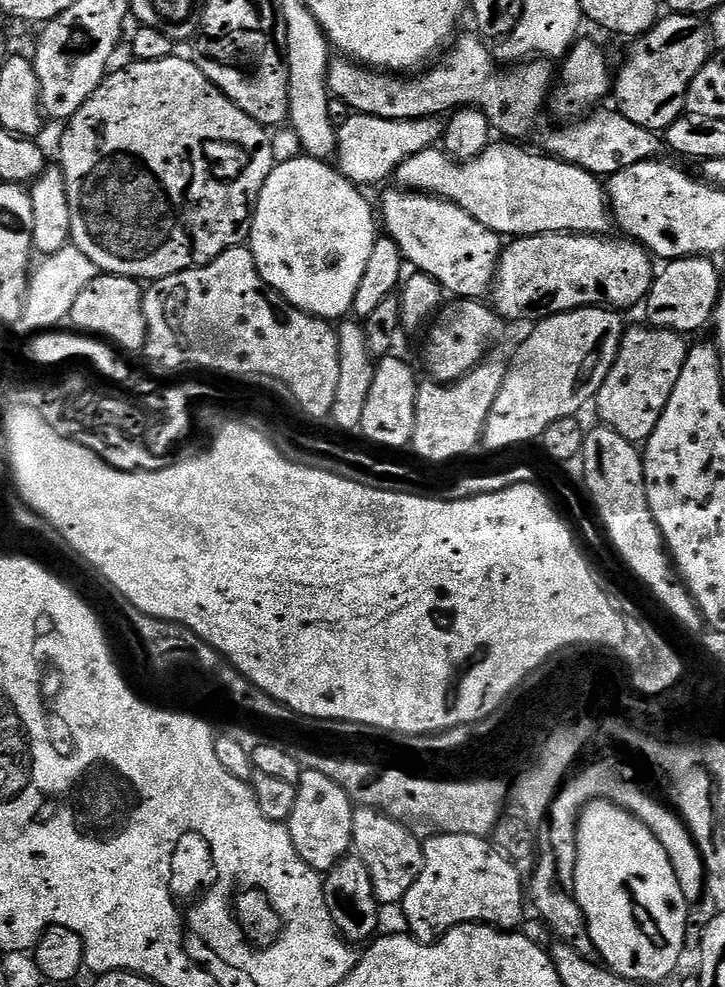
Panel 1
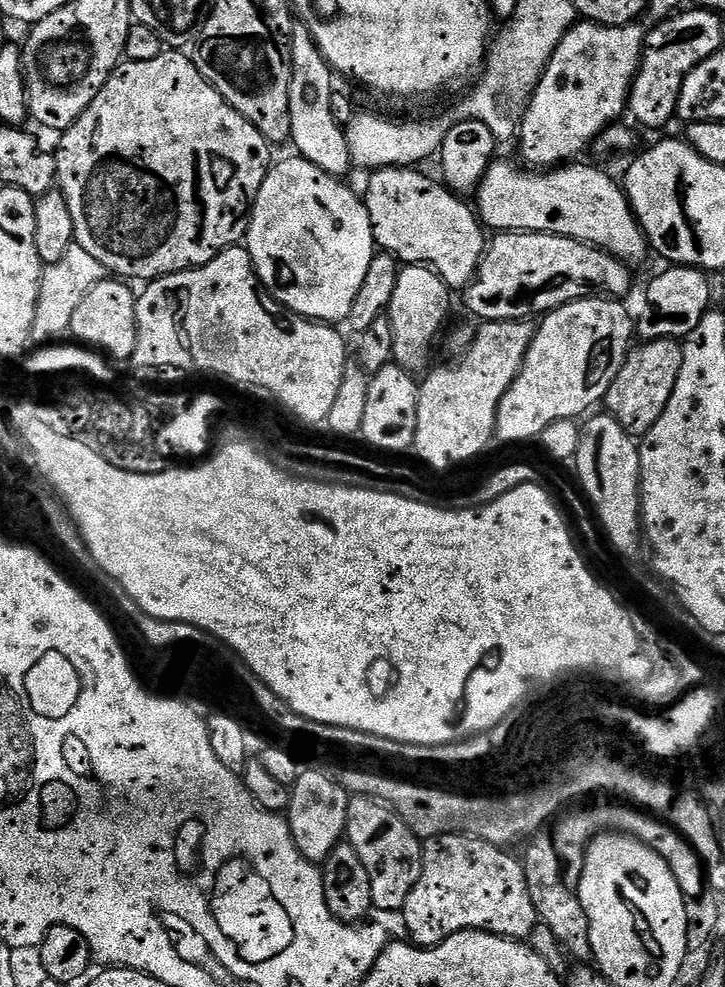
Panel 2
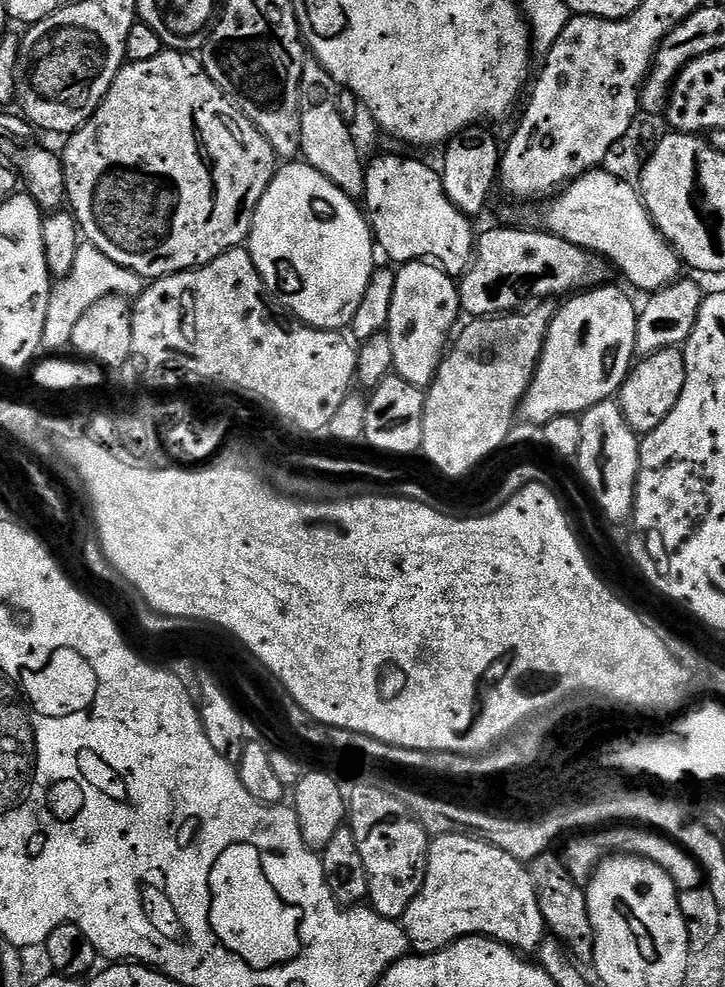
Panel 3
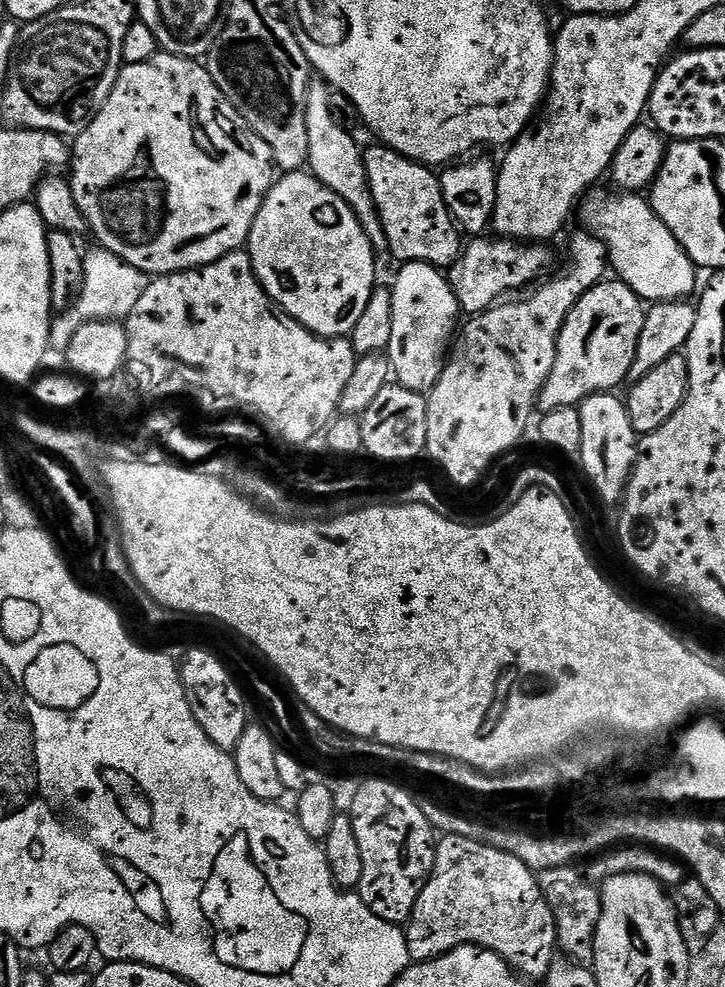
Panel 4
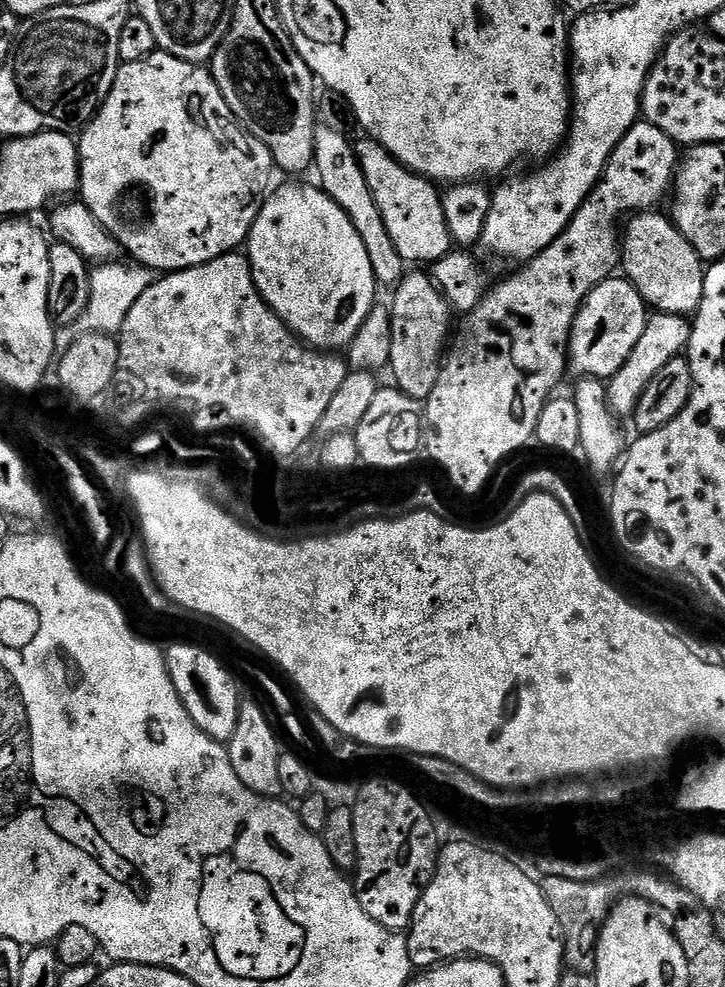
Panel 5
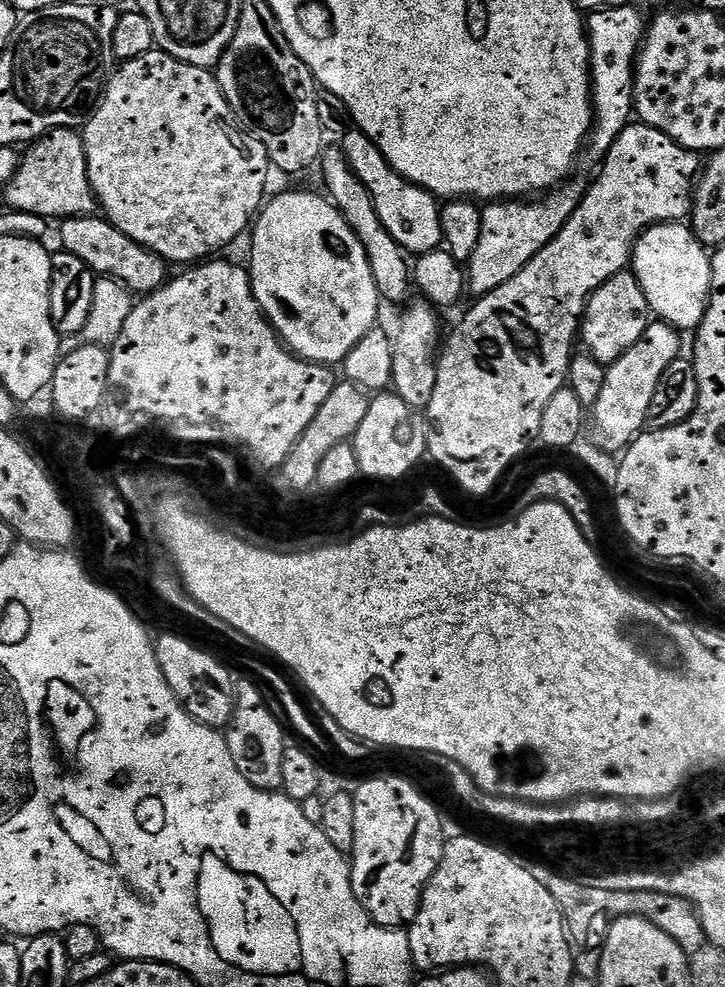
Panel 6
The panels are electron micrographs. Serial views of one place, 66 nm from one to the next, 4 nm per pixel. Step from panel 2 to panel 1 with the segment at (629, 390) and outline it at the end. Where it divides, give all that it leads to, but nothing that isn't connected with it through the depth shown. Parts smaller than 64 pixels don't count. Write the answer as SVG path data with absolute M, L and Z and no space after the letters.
M629 327L625 331L620 349L616 355L614 366L610 374L602 382L594 401L594 409L600 415L599 423L605 428L613 428L622 438L626 438L634 445L643 445L648 435L658 426L658 418L666 410L666 402L670 402L670 394L674 394L674 386L678 382L678 374L682 374L682 366L688 357L689 341L679 332L671 332L665 328L644 328Z

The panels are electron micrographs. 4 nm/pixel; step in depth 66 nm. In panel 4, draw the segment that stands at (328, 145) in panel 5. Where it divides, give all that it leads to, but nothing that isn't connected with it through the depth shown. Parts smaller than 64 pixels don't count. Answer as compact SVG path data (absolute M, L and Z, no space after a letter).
M319 78L309 79L306 90L306 142L308 143L307 167L318 182L325 184L330 191L338 194L350 210L354 210L354 218L362 226L366 238L372 244L373 252L388 252L388 239L376 210L376 203L370 190L370 182L364 165L364 153L361 145L356 145L355 135L334 122L330 115L330 91L327 84Z

